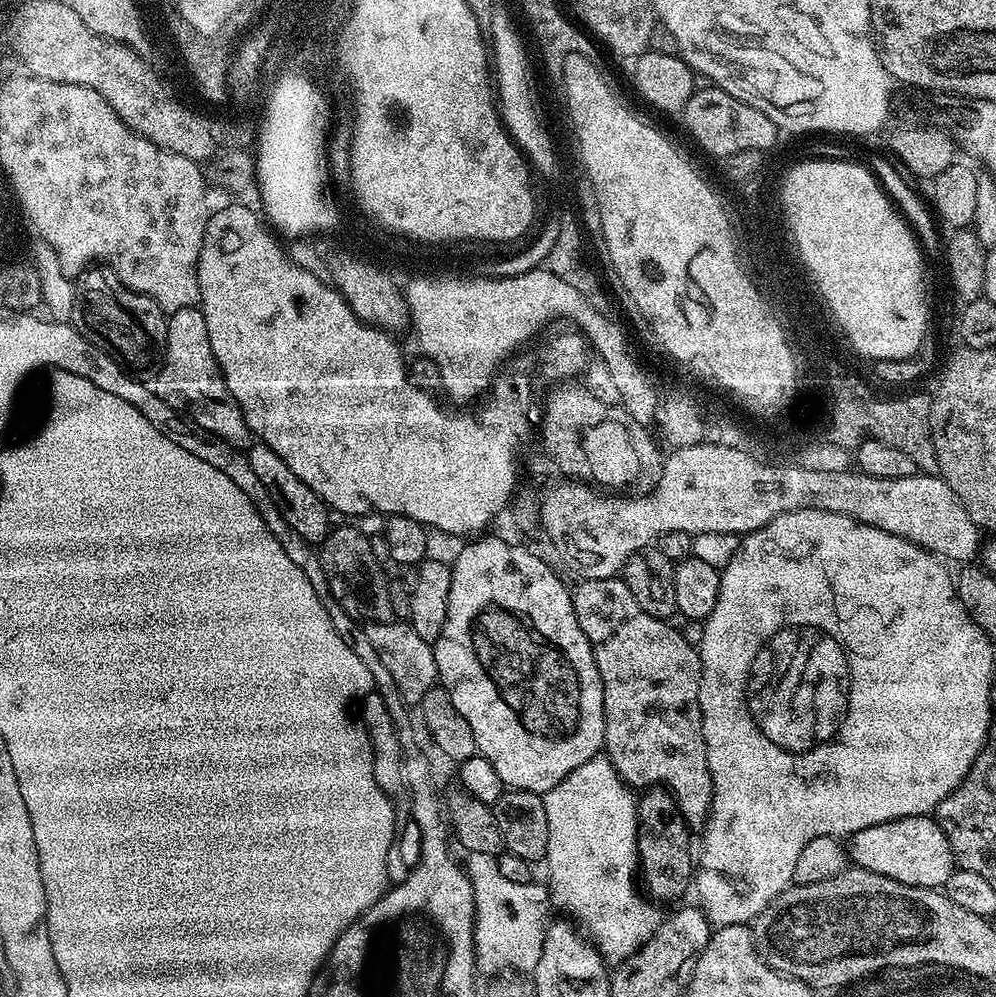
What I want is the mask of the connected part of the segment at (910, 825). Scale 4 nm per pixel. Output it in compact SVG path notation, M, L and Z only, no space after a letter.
M931 815L907 816L853 832L847 841L846 852L857 868L919 888L939 889L957 867L950 842Z

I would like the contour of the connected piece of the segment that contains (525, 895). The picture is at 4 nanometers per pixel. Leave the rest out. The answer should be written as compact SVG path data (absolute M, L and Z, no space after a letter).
M470 852L467 853L466 859L468 861L463 861L462 867L468 873L476 899L476 932L477 941L480 943L480 964L484 965L484 969L497 969L501 974L509 970L513 973L531 974L538 966L538 958L542 958L544 937L550 923L549 889L535 882L527 884L510 882L510 878L502 874L499 859L491 852Z

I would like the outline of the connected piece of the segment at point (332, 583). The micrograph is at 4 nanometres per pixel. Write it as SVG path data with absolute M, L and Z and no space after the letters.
M344 524L341 528L333 527L323 544L319 545L318 555L321 566L324 568L324 579L327 591L331 599L337 600L339 607L347 612L353 620L357 622L371 622L372 624L388 624L393 619L392 607L390 606L390 583L389 577L384 577L384 572L380 569L380 564L376 561L376 552L372 549L372 544L356 528Z

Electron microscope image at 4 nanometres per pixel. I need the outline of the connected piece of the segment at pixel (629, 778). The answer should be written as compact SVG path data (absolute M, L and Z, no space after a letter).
M611 576L605 580L581 579L580 585L572 592L572 601L578 622L582 630L588 635L596 653L596 665L600 676L604 680L604 747L606 759L614 766L614 770L624 779L625 784L633 790L647 790L657 786L663 786L672 793L676 799L676 806L680 815L688 821L689 825L703 825L708 818L708 812L712 808L712 779L710 778L710 766L706 762L706 746L702 738L702 714L700 713L700 654L690 643L686 642L683 631L679 627L671 628L668 620L660 620L657 616L646 614L638 606L638 598L630 594L630 586L626 586L623 578Z

